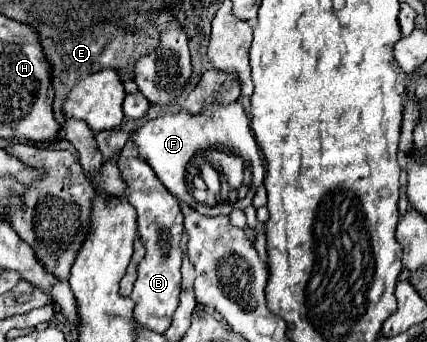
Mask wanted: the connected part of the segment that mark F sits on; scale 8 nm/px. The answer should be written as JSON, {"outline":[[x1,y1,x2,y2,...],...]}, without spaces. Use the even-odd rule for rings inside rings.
{"outline":[[210,102,206,106,206,110,198,116,192,116,188,112,176,112,176,114,164,114,160,118,148,120,146,124,142,124,138,130,134,130,128,140,134,144,134,148,138,150,140,158,146,160,150,164,150,168,154,170,156,178,180,200,184,200,186,204,190,204,196,212,206,214,206,216,222,216,222,214,230,214,234,208,246,208,252,202,252,196,256,192,256,188,262,184,264,180,264,158,262,152,250,132,250,124,248,118,244,114,244,108,240,106,240,102,232,102,228,106,220,106],[212,148,224,148,232,154,242,156,250,166,252,166,252,184,250,190,246,194,246,198,238,200,236,204,218,204,218,206,206,206,196,202,194,198,190,198,190,190,186,188,186,164,190,164,194,160,194,156,198,156,200,152,208,152]]}

